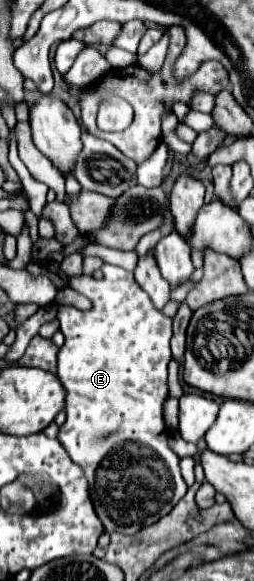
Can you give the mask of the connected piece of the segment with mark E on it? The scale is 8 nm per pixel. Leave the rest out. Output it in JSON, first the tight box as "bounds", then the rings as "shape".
{"bounds":[58,265,186,535],"shape":[[[102,265],[102,273],[104,276],[101,279],[95,279],[85,275],[75,276],[69,278],[69,286],[80,294],[84,294],[92,301],[92,309],[90,311],[78,311],[76,307],[68,307],[68,305],[62,305],[60,311],[58,311],[58,321],[60,321],[60,331],[64,333],[66,341],[58,353],[58,377],[62,381],[62,385],[66,387],[68,395],[66,395],[66,423],[60,427],[60,433],[58,433],[58,441],[64,445],[64,449],[68,451],[70,459],[74,463],[78,463],[88,479],[88,485],[90,485],[90,497],[92,497],[92,503],[94,503],[94,509],[96,509],[96,515],[98,519],[102,521],[104,529],[108,533],[124,533],[124,535],[136,535],[140,529],[160,521],[164,515],[168,515],[174,505],[186,495],[186,483],[180,475],[180,467],[178,467],[178,455],[170,449],[168,441],[166,441],[166,425],[164,425],[164,419],[162,419],[162,407],[164,407],[164,401],[168,399],[168,363],[172,361],[172,355],[170,355],[170,337],[172,337],[172,319],[162,315],[160,311],[156,311],[150,303],[150,299],[146,297],[146,293],[138,287],[134,275],[130,271],[124,271],[120,267],[114,267],[114,265]]]}

